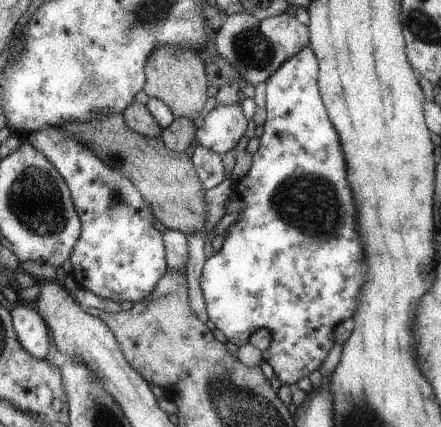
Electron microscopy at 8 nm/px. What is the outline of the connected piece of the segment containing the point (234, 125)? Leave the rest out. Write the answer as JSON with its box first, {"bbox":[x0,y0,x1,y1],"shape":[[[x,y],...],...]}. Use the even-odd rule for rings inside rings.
{"bbox":[195,94,249,155],"shape":[[[241,94],[235,106],[216,106],[205,116],[195,133],[198,146],[205,146],[220,155],[235,149],[249,124],[241,108],[245,98]]]}

